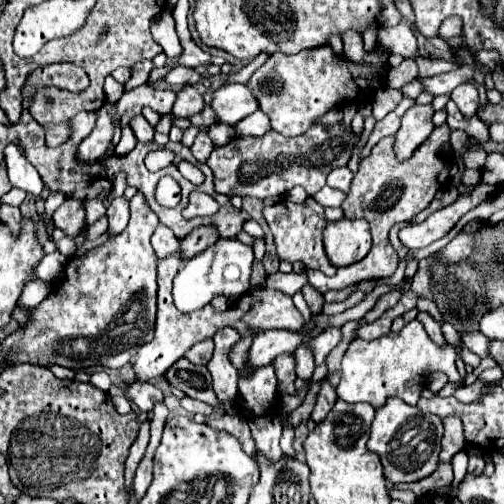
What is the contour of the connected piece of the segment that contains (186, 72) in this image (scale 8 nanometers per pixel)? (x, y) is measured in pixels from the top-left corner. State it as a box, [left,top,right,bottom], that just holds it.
[165,67,210,87]

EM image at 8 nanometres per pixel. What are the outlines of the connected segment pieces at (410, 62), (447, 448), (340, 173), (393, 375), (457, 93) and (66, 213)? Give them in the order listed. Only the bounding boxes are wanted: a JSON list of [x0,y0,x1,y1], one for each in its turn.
[[387,59,419,91],[439,417,465,463],[327,167,353,193],[337,319,462,409],[451,83,479,117],[55,201,85,237]]

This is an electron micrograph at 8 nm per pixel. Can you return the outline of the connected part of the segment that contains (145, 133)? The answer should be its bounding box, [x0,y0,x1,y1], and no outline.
[131,113,155,143]

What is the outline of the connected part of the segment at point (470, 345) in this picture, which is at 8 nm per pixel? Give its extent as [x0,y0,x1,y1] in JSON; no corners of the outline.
[463,333,491,357]

